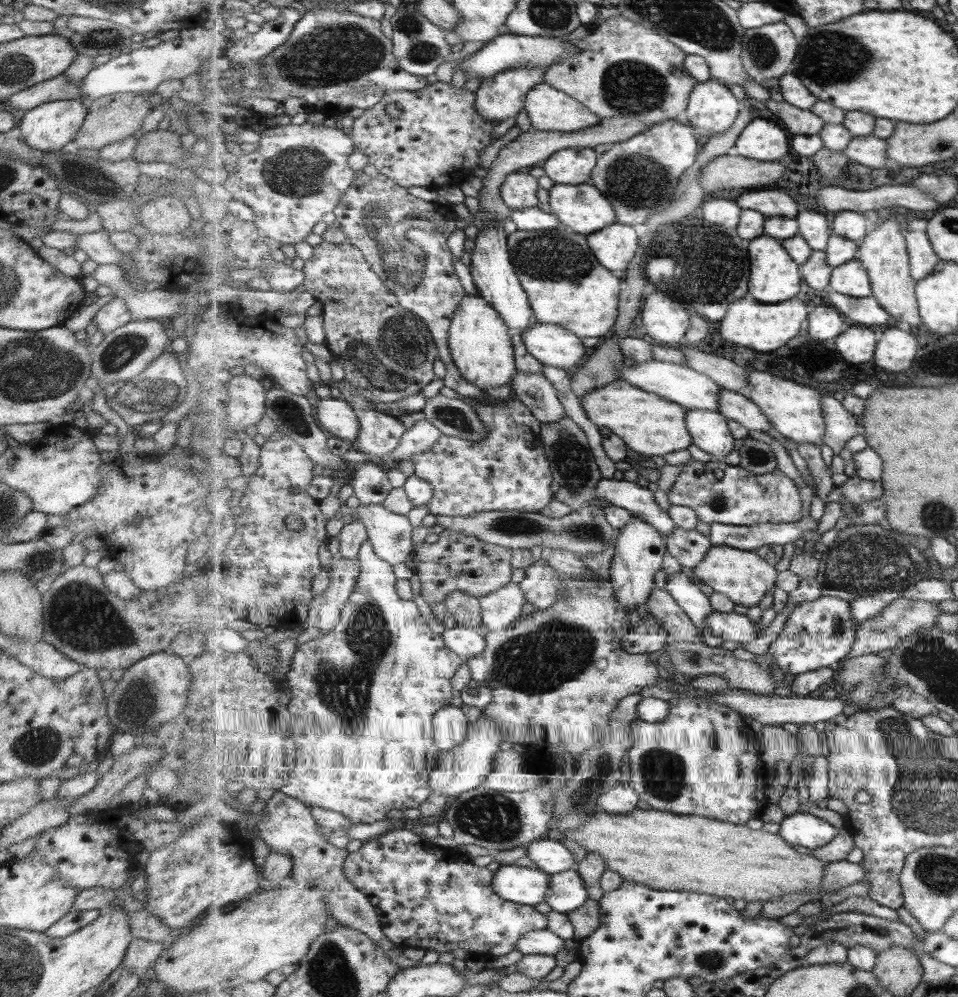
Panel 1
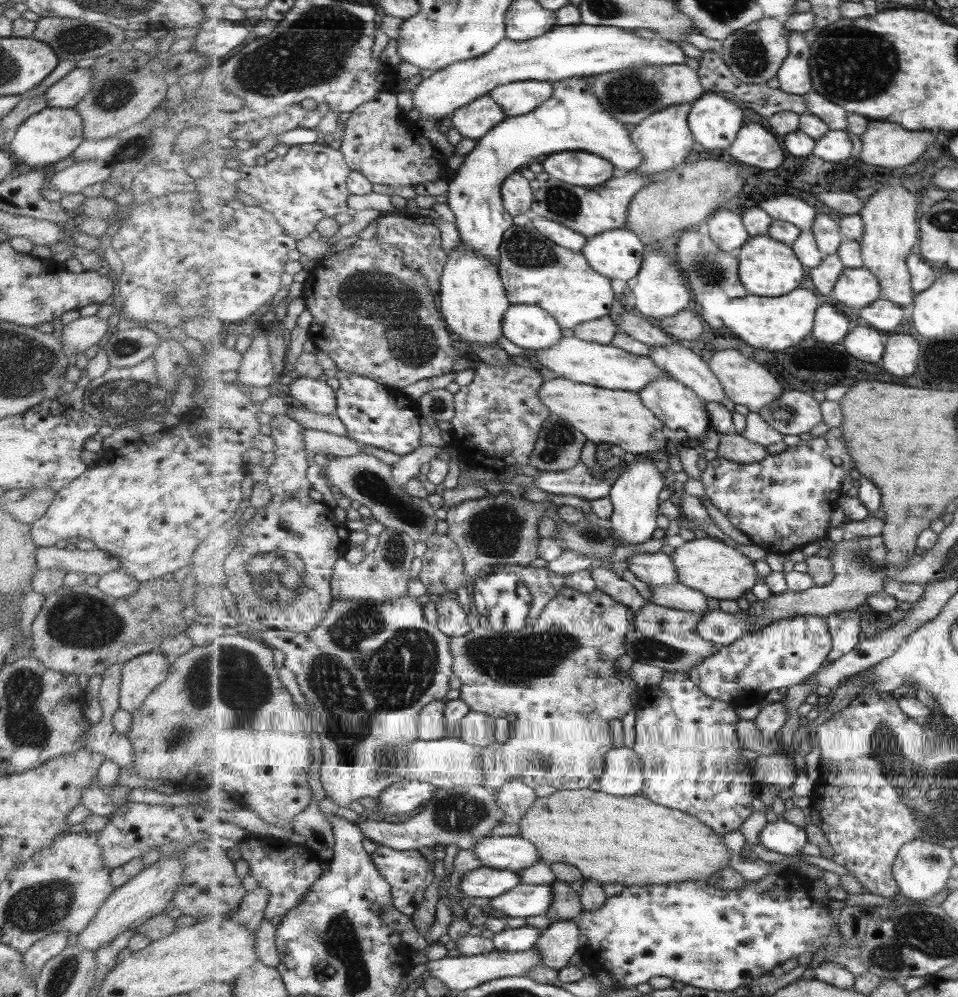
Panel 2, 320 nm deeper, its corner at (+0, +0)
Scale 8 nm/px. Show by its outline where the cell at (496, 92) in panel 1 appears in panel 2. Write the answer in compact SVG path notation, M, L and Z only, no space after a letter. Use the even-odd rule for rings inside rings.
M485 95L455 111L451 120L464 138L479 140L507 117L495 99Z

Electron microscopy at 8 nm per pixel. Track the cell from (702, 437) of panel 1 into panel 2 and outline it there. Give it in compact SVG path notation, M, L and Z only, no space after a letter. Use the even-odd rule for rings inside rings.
M665 375L650 382L639 392L643 404L654 412L659 420L671 430L684 430L689 438L702 441L705 432L711 427L706 400L700 397L689 385L675 380L674 376Z

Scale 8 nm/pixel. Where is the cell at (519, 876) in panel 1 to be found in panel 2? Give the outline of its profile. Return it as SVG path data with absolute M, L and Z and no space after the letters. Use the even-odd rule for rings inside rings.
M483 867L470 870L462 876L458 890L466 896L494 899L504 895L522 882L518 872Z

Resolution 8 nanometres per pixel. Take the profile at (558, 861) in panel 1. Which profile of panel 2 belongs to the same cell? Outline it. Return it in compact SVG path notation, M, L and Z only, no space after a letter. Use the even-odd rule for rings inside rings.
M520 834L485 837L474 846L483 867L520 872L541 860L537 847Z

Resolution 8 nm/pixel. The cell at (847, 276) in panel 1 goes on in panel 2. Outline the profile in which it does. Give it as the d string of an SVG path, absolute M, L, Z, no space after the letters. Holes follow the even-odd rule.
M846 268L835 285L832 296L849 308L871 307L882 296L878 276L868 268Z

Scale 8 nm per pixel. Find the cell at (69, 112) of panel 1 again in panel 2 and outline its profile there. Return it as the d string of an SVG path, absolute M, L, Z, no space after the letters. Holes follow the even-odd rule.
M47 108L28 116L17 128L10 143L9 150L19 162L32 168L53 166L67 158L83 140L82 118L74 108Z

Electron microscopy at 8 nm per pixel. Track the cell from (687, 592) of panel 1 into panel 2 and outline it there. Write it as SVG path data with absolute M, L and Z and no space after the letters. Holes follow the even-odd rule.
M660 550L655 553L635 553L626 561L628 570L647 585L673 584L678 581L678 570L671 555Z

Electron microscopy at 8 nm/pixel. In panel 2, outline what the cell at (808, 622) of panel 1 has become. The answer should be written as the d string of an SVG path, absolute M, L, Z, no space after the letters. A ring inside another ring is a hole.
M811 614L778 620L724 646L715 656L691 670L690 680L715 700L738 707L757 705L773 690L785 693L819 672L828 662L833 644L833 636L823 616Z

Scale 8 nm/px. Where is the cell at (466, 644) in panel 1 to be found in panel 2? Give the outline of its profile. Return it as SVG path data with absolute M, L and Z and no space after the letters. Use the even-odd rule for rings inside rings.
M439 599L436 607L439 613L437 625L447 636L467 636L467 633L472 631L467 620L467 612L463 610L459 600Z

